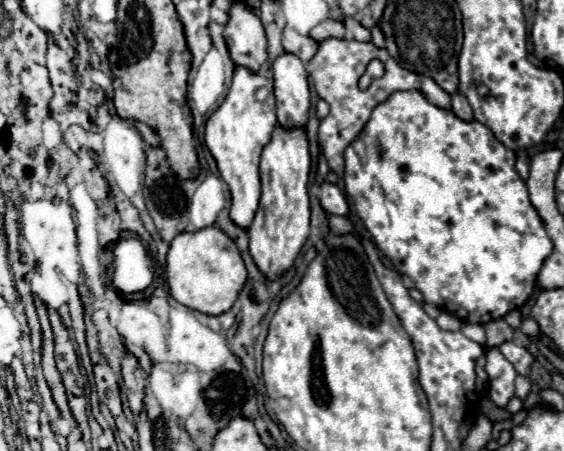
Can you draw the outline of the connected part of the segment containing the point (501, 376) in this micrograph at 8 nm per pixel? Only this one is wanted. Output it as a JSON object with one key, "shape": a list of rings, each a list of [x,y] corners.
{"shape":[[[498,348],[486,352],[486,372],[490,378],[490,398],[496,406],[504,408],[514,396],[514,378],[518,376],[514,366],[500,354]]]}

